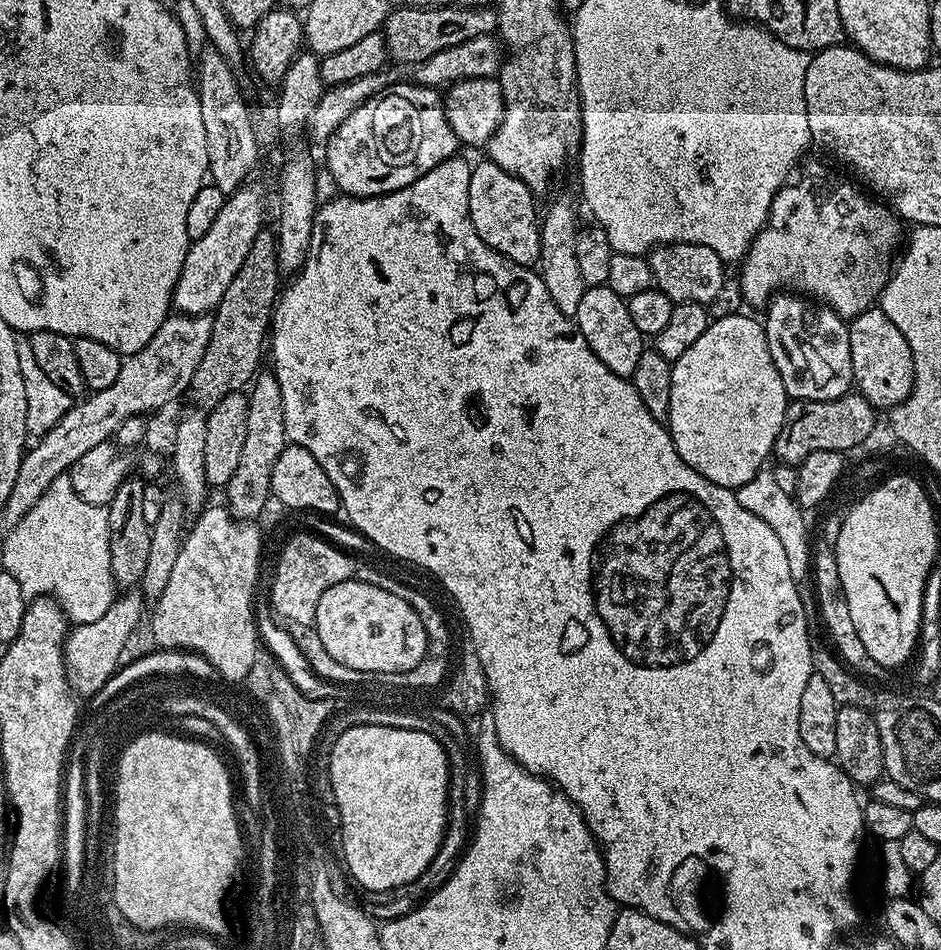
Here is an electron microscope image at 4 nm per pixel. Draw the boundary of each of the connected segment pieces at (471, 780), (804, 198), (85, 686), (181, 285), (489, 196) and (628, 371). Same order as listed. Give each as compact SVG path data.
M440 728L440 744L448 755L448 766L450 769L450 803L448 806L448 825L444 829L444 837L440 843L438 854L430 862L430 866L414 882L410 882L401 888L394 890L382 890L381 892L370 892L363 897L362 907L373 920L383 922L385 920L397 920L406 914L413 912L419 904L424 903L433 892L444 885L456 867L469 839L470 818L475 817L480 810L480 769L464 768L464 752L452 744L452 736Z
M808 172L804 180L792 183L785 183L778 190L770 206L767 224L752 239L748 253L739 265L740 294L745 305L753 304L763 309L781 290L791 290L796 294L807 294L813 301L821 300L819 303L823 307L832 309L842 317L851 318L862 314L879 301L880 293L888 285L894 257L902 244L900 217L887 203L871 195L863 196L850 181L843 180L836 172Z
M128 590L117 595L110 610L106 610L106 614L102 614L102 618L98 618L98 622L77 624L69 631L66 641L66 663L68 665L68 683L72 685L73 692L81 697L92 698L115 675L125 659L123 656L124 651L128 648L128 639L135 634L140 619L143 616L145 619L146 608L144 612L144 607L146 607L146 601L141 593L136 590Z
M249 182L236 189L225 199L214 226L206 230L202 238L191 241L182 266L176 288L172 291L172 308L185 316L203 316L215 310L222 302L223 294L229 289L230 282L242 267L254 240L265 227L264 204L260 192Z
M487 158L481 160L481 164L472 164L468 191L468 213L478 238L515 264L539 265L540 220L538 208L536 212L536 204L532 201L535 200L534 193L518 178L502 170L502 166Z
M607 284L585 287L574 319L576 331L582 334L582 338L586 338L586 346L590 346L590 350L602 358L602 366L607 366L614 374L631 378L634 366L638 366L638 358L642 358L646 350L646 337L640 333L638 326L634 326L627 299L614 294L614 290L610 290Z

